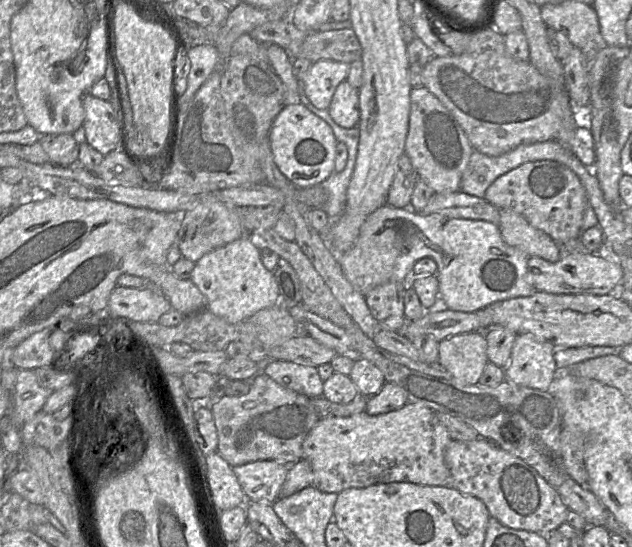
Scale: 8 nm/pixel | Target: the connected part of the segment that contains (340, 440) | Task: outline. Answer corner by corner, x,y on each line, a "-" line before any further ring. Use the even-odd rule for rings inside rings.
406,403
398,410
379,415
363,411
349,417
321,418
302,444
301,459
311,464
312,486
326,493
338,494
348,488
391,482
450,486
444,453
451,440
436,412

